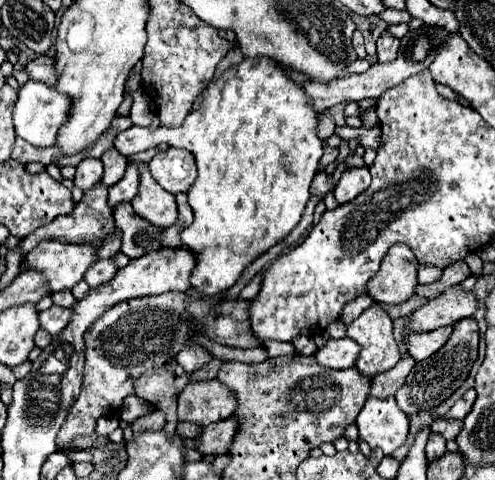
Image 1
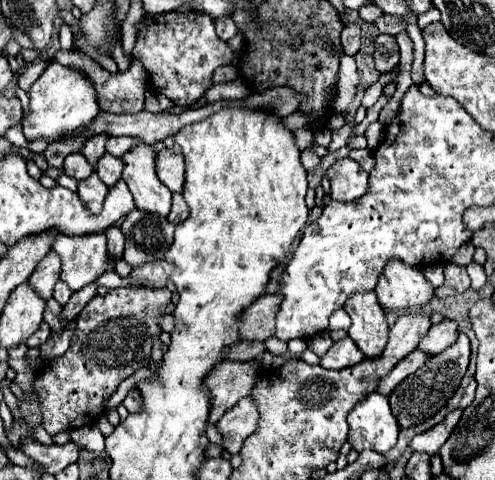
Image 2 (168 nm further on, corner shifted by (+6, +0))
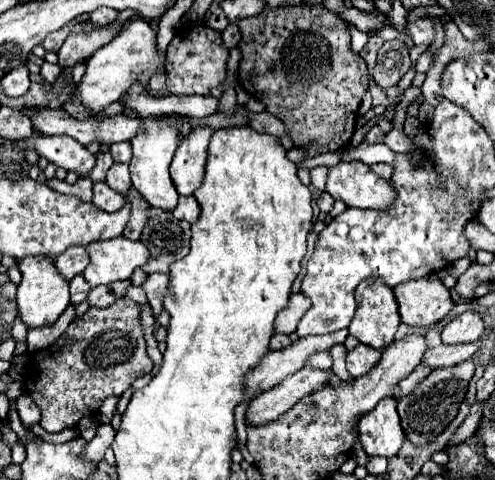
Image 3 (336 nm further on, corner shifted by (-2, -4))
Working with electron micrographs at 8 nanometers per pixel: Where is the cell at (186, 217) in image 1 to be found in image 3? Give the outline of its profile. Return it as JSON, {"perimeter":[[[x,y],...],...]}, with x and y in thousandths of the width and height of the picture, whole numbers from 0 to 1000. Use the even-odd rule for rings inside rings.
{"perimeter":[[[364,408],[360,417],[360,429],[347,438],[347,446],[360,454],[360,458],[376,458],[384,467],[392,467],[404,450],[404,425],[392,408]]]}

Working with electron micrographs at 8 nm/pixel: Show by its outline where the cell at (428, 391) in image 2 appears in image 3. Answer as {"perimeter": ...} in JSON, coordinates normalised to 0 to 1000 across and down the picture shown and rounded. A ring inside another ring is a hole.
{"perimeter":[[[941,750],[937,758],[913,763],[913,767],[881,767],[828,825],[804,838],[804,863],[812,875],[812,892],[820,913],[836,929],[865,929],[869,921],[889,908],[889,900],[921,871],[925,850],[941,825],[945,796],[958,779],[958,754]]]}

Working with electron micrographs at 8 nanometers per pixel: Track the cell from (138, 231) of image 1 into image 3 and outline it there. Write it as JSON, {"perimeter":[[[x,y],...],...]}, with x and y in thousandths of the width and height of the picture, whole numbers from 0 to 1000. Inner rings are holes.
{"perimeter":[[[331,442],[299,458],[283,500],[303,521],[303,542],[287,563],[295,571],[339,571],[343,554],[368,542],[384,521],[384,467],[356,458],[347,442]]]}

